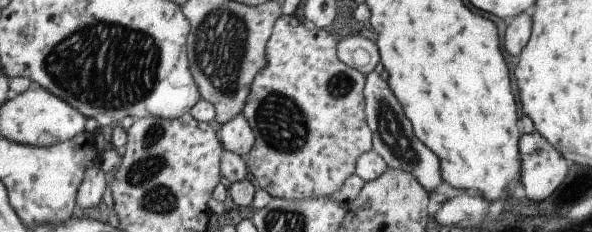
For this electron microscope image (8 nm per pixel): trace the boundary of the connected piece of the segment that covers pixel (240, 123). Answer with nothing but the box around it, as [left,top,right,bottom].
[218,114,254,159]

